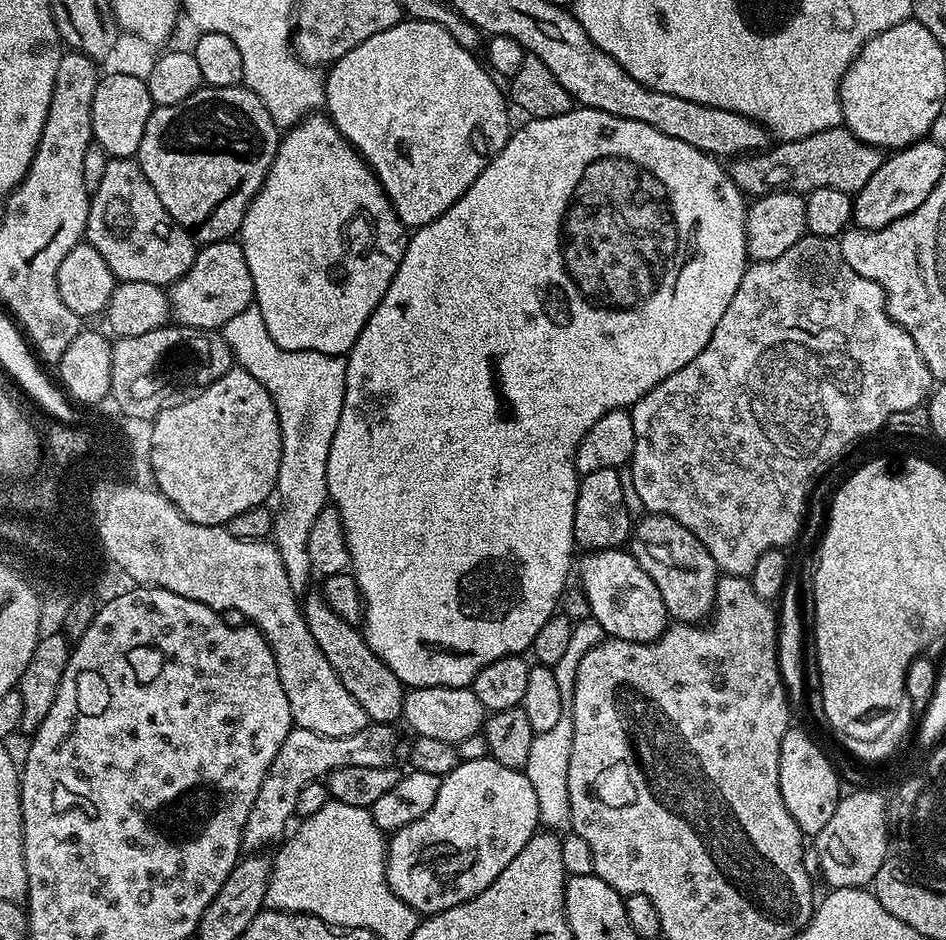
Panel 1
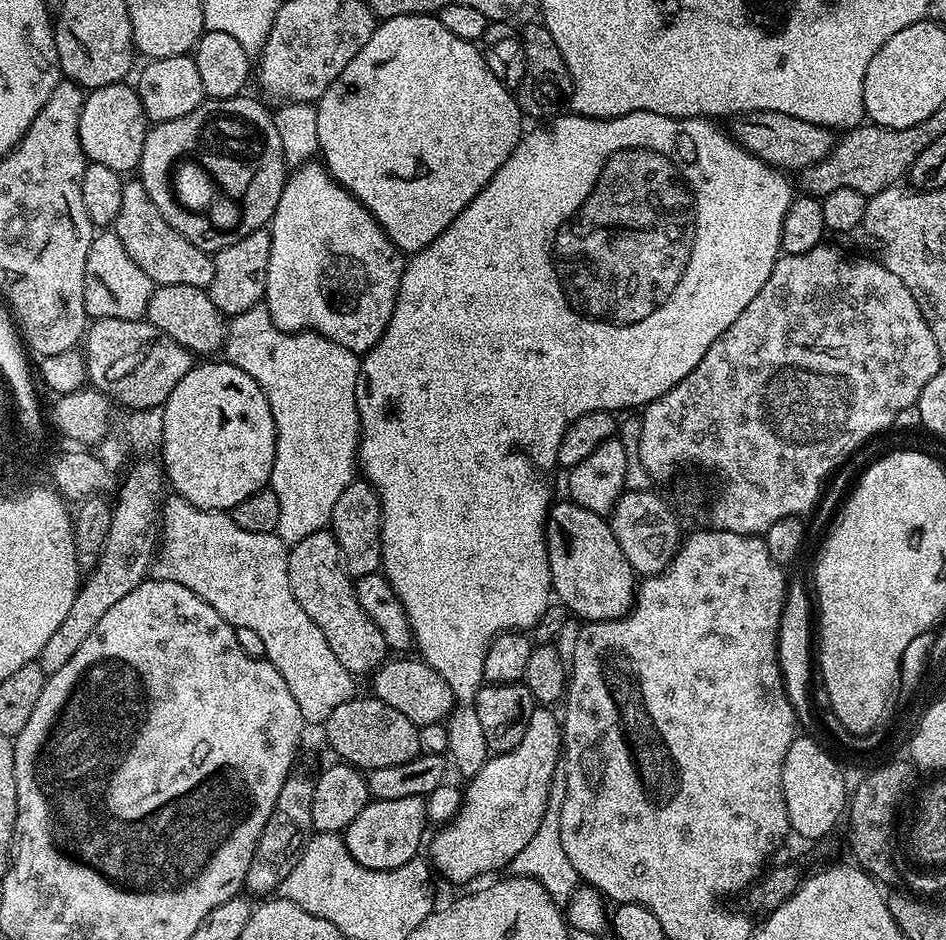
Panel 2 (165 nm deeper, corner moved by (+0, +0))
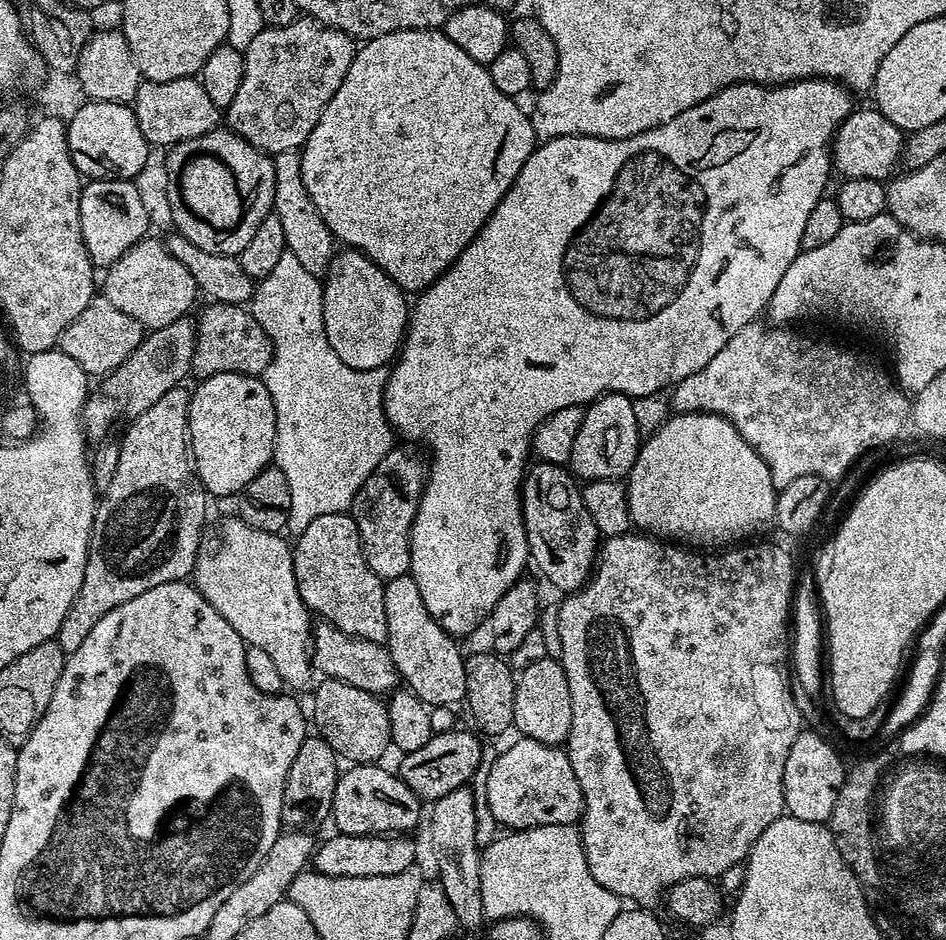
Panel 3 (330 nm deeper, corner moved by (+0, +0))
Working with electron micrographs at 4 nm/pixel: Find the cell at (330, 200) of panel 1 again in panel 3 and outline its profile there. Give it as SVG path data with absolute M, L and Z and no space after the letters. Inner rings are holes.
M355 250L337 251L322 283L324 286L324 333L330 346L334 346L334 354L338 354L342 362L354 368L383 368L391 365L400 351L404 334L408 330L410 300L404 289L399 288L390 278L390 274L382 271L371 258Z

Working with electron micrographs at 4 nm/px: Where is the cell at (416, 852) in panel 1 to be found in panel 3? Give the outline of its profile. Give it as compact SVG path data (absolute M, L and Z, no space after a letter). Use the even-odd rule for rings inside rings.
M517 739L516 748L493 762L486 778L486 802L495 820L520 831L540 825L577 823L584 808L584 795L563 747Z

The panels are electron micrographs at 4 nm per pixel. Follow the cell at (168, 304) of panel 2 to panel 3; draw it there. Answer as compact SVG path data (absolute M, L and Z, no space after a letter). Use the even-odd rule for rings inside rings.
M215 302L207 305L200 312L200 317L195 317L196 345L192 359L192 372L197 377L203 378L214 374L227 372L241 372L247 376L260 376L266 366L272 361L272 343L258 326L247 307L239 304L218 304Z

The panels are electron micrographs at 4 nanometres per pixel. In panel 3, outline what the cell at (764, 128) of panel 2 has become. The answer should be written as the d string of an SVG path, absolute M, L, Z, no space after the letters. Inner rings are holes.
M857 107L836 127L836 134L830 145L832 167L837 173L841 172L844 180L874 178L887 181L897 171L896 164L898 168L901 163L905 143L905 133L901 132L898 126L894 126L890 118L883 116L879 108Z

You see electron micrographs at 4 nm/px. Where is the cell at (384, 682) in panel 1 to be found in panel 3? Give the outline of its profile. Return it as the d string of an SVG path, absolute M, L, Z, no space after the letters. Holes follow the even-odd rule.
M348 512L322 514L322 518L314 518L306 530L298 533L295 540L294 578L309 613L320 615L321 621L332 624L339 632L387 645L385 581L370 570L360 545L358 526L351 515Z

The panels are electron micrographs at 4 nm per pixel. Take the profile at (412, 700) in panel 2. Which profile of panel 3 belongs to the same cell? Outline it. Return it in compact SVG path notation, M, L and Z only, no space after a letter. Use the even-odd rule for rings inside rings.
M327 622L315 625L312 633L312 662L321 677L350 682L350 686L358 686L358 690L366 690L378 697L391 693L398 684L396 667L385 645L339 632Z

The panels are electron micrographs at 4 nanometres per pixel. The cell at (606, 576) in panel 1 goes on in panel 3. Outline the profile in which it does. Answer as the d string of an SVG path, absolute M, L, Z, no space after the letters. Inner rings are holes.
M536 462L527 469L522 485L520 505L524 511L524 529L528 539L528 554L531 563L560 591L571 594L584 587L598 563L598 545L602 537L594 526L594 518L586 510L580 493L581 485L567 467L558 464Z

